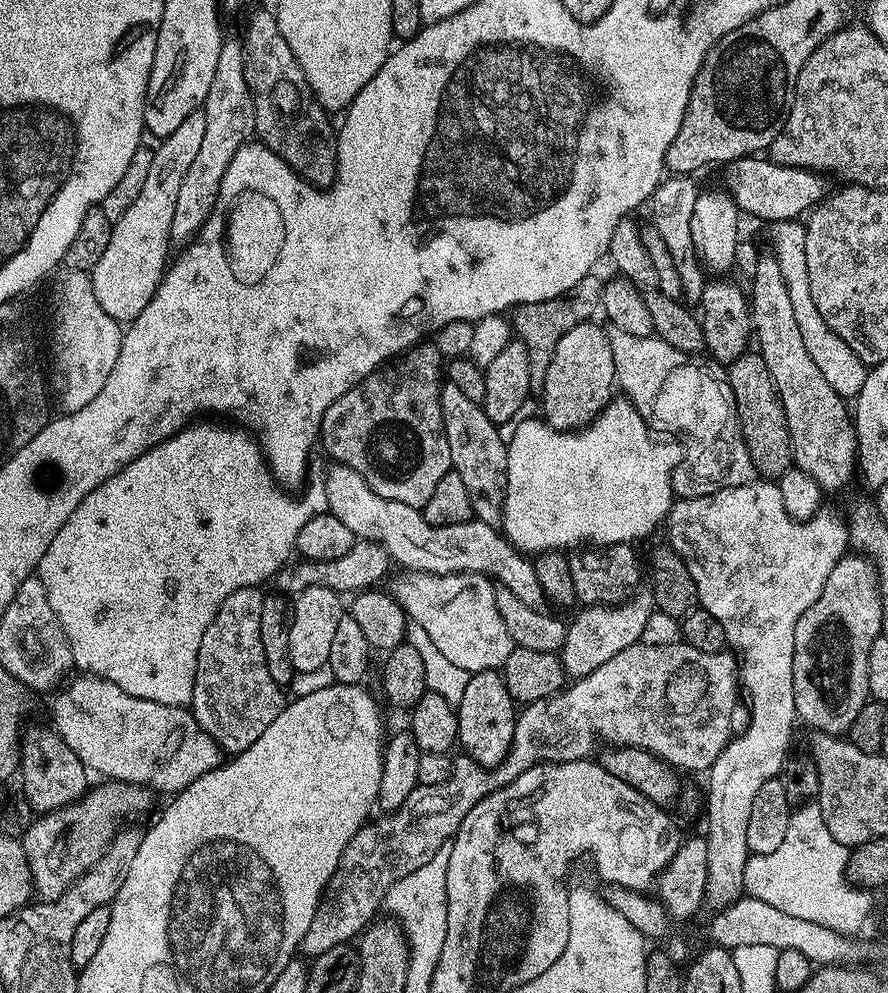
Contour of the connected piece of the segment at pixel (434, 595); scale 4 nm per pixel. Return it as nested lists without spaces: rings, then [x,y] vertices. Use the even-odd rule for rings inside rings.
[[[404,570],[399,574],[401,576],[391,588],[396,601],[411,623],[427,631],[447,661],[470,673],[503,669],[514,645],[510,630],[506,630],[506,622],[502,622],[502,614],[498,614],[496,588],[489,577],[480,576],[477,572],[430,574]]]

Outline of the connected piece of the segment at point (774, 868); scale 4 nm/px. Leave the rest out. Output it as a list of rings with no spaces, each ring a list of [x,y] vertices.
[[[809,802],[793,809],[785,841],[769,854],[749,855],[746,864],[746,890],[760,901],[776,900],[784,894],[818,894],[820,900],[834,902],[838,914],[848,914],[848,924],[856,924],[862,914],[871,915],[871,893],[851,883],[847,876],[847,845],[837,841],[822,818],[817,803]]]

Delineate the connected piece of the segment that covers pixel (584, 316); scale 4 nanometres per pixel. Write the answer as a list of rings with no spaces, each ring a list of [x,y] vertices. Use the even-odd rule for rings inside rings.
[[[590,274],[582,278],[582,282],[578,282],[578,286],[574,286],[565,296],[515,305],[510,316],[510,323],[514,329],[515,339],[521,340],[526,346],[526,354],[530,354],[530,386],[534,390],[543,389],[550,358],[554,358],[554,349],[557,348],[558,341],[562,339],[562,334],[595,317],[592,315],[600,308],[600,296],[604,292],[604,285],[603,279],[599,280],[596,274]]]

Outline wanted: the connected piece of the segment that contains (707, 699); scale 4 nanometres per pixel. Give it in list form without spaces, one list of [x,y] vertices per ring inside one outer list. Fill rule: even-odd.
[[[648,643],[626,646],[626,650],[614,654],[610,662],[598,666],[598,670],[588,676],[573,679],[567,687],[552,696],[523,705],[516,713],[510,750],[497,764],[485,766],[477,760],[471,760],[469,756],[457,755],[452,761],[452,772],[446,782],[434,786],[419,783],[396,812],[381,815],[381,820],[372,818],[364,823],[358,834],[350,838],[338,870],[334,870],[330,882],[324,887],[324,896],[314,914],[314,922],[310,922],[310,930],[306,930],[306,938],[302,938],[299,951],[305,952],[305,957],[315,958],[326,954],[326,950],[334,950],[334,946],[355,941],[377,919],[379,912],[376,911],[387,901],[390,886],[394,886],[398,878],[406,878],[406,874],[423,868],[443,844],[451,841],[458,826],[462,826],[462,818],[466,818],[466,814],[470,814],[470,810],[474,810],[482,798],[514,782],[518,774],[530,770],[536,764],[557,760],[587,760],[597,751],[596,740],[609,740],[607,743],[612,746],[645,748],[647,752],[653,752],[682,772],[707,773],[718,754],[726,750],[733,736],[748,727],[750,712],[742,703],[741,689],[728,688],[728,692],[720,692],[720,688],[716,688],[716,680],[710,679],[703,672],[696,659],[688,664],[676,665],[674,645]],[[636,712],[640,712],[640,736],[636,736]]]

